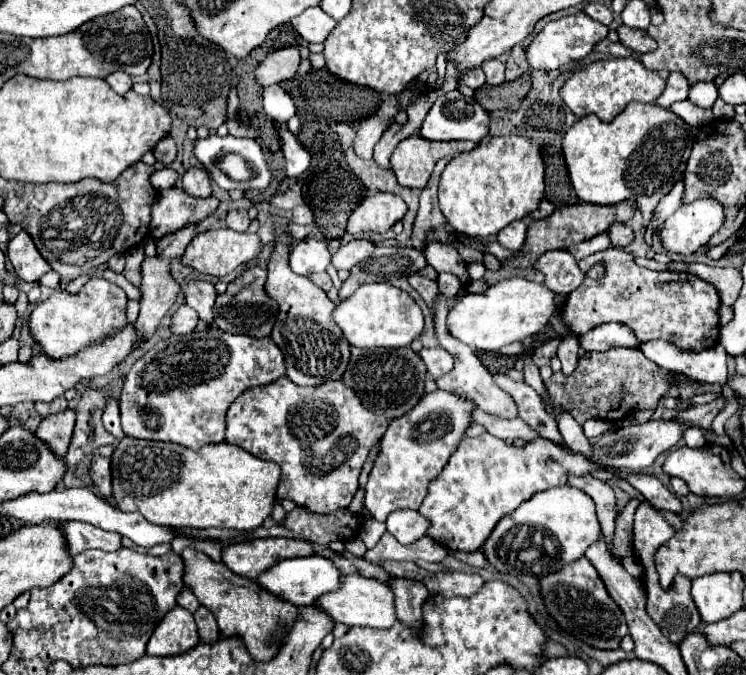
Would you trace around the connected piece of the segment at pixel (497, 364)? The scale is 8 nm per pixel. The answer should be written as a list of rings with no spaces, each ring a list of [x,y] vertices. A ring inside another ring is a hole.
[[[479,352],[477,356],[489,372],[509,372],[517,362],[517,356],[503,356],[499,352]]]

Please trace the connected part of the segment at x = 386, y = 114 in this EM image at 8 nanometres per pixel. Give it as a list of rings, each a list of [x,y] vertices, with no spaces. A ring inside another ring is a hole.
[[[407,92],[389,96],[373,116],[365,118],[357,128],[357,140],[355,140],[357,156],[361,156],[363,160],[373,158],[373,146],[379,142],[385,126],[395,118],[397,112],[405,110],[407,104],[411,104],[413,100],[415,100],[415,96],[409,96]]]

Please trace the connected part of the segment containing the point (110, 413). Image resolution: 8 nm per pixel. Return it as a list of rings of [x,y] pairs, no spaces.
[[[113,396],[111,400],[107,400],[105,408],[103,408],[103,424],[107,428],[107,432],[111,432],[115,438],[123,438],[123,430],[121,430],[121,422],[119,422],[119,402],[117,396]]]

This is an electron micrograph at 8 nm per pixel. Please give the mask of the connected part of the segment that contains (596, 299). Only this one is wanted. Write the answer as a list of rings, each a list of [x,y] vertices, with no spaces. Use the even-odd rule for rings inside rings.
[[[613,246],[605,252],[597,252],[597,254],[591,254],[587,258],[579,260],[579,268],[585,274],[585,278],[583,278],[581,286],[575,288],[567,296],[565,308],[561,310],[561,316],[569,322],[569,328],[575,336],[589,332],[603,322],[621,322],[635,332],[639,342],[663,338],[683,350],[695,350],[695,352],[705,350],[705,348],[713,348],[717,344],[717,340],[719,340],[719,306],[721,306],[719,294],[711,284],[695,278],[693,274],[669,272],[669,270],[667,272],[653,272],[653,270],[641,268],[635,264],[633,254],[629,254],[623,248],[613,248]],[[597,262],[605,262],[605,266],[607,266],[607,274],[605,274],[603,282],[593,282],[587,276],[589,268]]]

